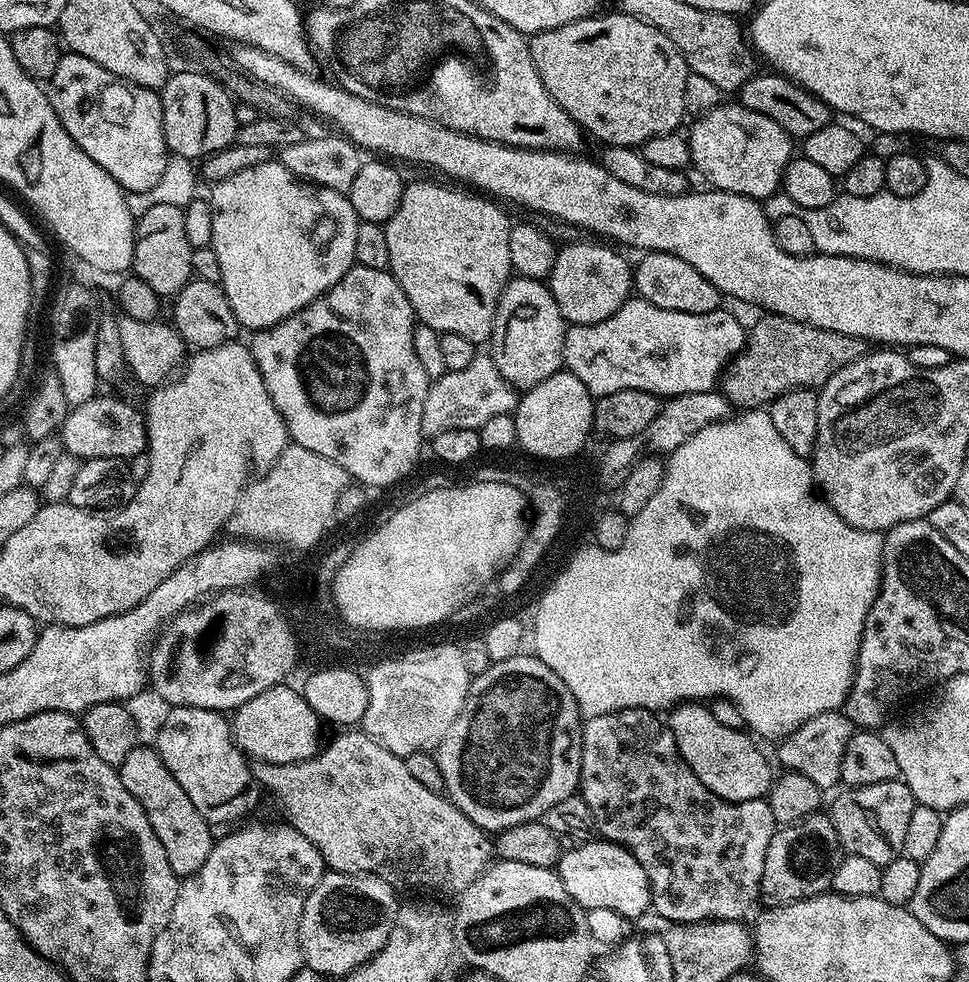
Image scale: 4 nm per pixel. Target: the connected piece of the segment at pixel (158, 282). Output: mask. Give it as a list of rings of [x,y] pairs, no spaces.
[[[150,206],[146,214],[142,214],[136,220],[136,237],[134,238],[134,258],[132,259],[131,271],[150,290],[154,290],[161,298],[175,297],[176,293],[182,291],[193,279],[192,275],[192,250],[190,241],[186,239],[186,218],[183,208],[178,206]]]

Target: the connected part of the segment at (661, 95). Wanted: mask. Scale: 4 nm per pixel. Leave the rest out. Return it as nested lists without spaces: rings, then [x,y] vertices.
[[[609,12],[609,16],[593,14],[554,30],[535,33],[530,40],[532,61],[545,90],[587,135],[589,132],[604,146],[636,148],[658,134],[675,132],[681,127],[679,124],[686,119],[684,99],[690,69],[682,54],[678,54],[678,46],[662,30],[623,12]]]

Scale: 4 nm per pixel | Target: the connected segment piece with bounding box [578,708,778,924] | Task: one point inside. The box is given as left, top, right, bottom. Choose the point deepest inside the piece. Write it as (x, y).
(703, 856)

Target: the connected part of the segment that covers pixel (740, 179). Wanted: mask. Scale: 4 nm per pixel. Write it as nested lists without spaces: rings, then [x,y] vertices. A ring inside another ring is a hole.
[[[722,102],[714,110],[704,112],[701,116],[691,121],[692,129],[686,132],[690,154],[692,155],[691,167],[697,168],[706,179],[709,180],[713,189],[722,192],[733,192],[748,196],[751,200],[767,201],[767,196],[781,191],[784,182],[786,166],[794,158],[792,152],[793,137],[789,136],[774,118],[766,118],[766,114],[758,114],[754,110],[744,108],[738,102]]]

